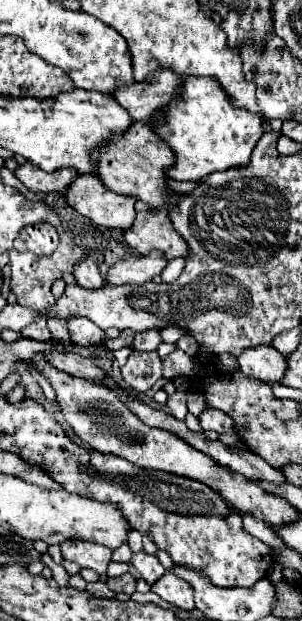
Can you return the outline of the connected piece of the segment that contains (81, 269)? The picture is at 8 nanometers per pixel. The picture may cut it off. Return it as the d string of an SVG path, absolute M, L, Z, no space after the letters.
M87 257L75 265L73 277L77 279L77 283L81 287L87 287L87 289L97 289L97 287L103 285L103 277L97 271L97 265L91 259L87 259Z

